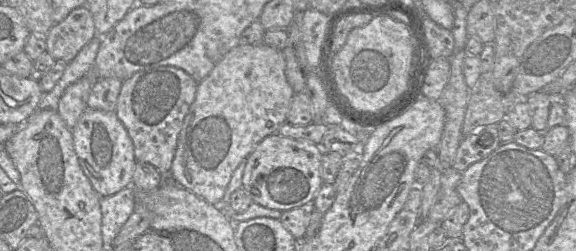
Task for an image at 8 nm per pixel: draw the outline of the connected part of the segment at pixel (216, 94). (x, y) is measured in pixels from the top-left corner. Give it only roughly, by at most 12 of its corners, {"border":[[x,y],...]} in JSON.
{"border":[[239,44],[198,82],[170,177],[218,205],[287,122],[282,50]]}

